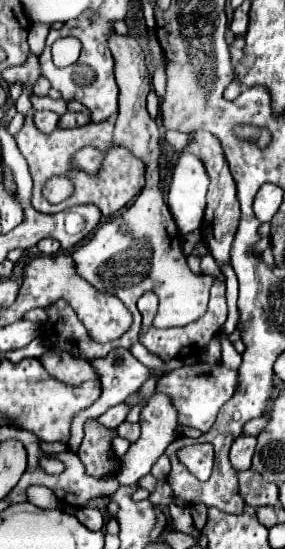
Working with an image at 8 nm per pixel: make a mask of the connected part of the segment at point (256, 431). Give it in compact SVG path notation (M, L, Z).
M260 417L260 419L256 419L256 421L250 421L248 425L244 425L244 433L256 437L256 435L260 435L260 433L264 431L266 423L268 423L268 417Z

